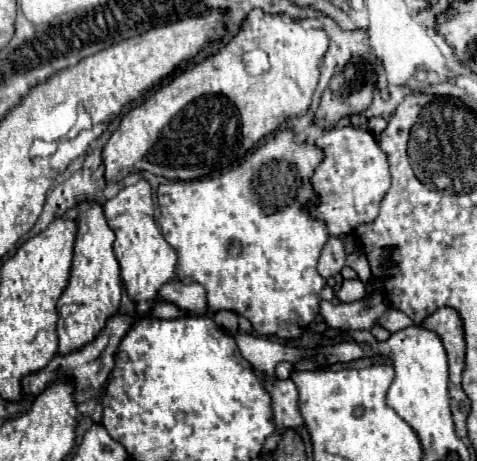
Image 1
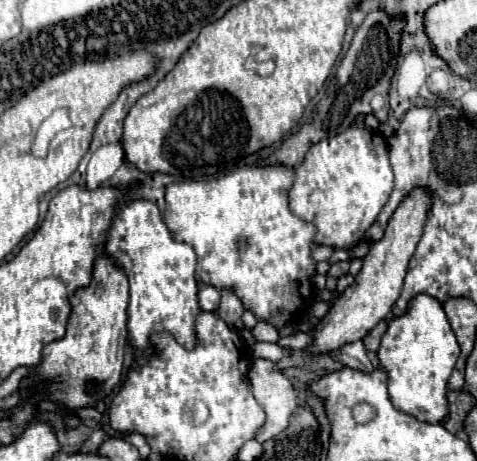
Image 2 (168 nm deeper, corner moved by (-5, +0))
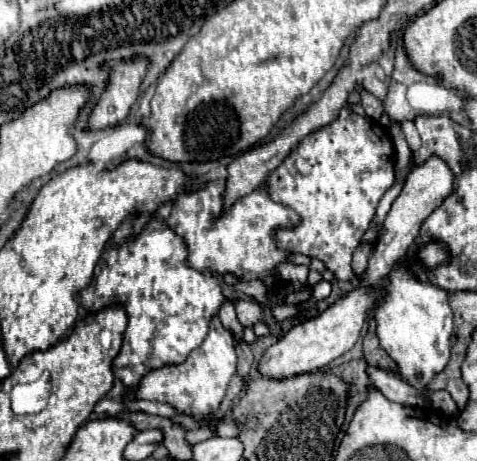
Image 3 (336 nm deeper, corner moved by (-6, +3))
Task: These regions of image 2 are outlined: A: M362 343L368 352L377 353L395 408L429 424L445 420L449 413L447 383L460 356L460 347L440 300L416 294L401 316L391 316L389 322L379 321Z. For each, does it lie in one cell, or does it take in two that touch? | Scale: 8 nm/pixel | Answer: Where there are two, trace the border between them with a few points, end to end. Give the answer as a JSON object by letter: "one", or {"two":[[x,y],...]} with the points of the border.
{"A":{"two":[[387,322],[381,337],[376,352]]}}

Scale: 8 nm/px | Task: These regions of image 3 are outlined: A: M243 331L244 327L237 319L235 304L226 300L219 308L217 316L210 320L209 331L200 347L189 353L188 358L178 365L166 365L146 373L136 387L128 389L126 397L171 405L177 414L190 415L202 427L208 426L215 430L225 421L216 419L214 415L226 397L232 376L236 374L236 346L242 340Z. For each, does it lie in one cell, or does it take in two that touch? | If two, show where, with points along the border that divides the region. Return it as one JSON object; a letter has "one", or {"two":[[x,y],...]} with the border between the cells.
{"A":{"two":[[217,316],[221,324],[237,341]]}}

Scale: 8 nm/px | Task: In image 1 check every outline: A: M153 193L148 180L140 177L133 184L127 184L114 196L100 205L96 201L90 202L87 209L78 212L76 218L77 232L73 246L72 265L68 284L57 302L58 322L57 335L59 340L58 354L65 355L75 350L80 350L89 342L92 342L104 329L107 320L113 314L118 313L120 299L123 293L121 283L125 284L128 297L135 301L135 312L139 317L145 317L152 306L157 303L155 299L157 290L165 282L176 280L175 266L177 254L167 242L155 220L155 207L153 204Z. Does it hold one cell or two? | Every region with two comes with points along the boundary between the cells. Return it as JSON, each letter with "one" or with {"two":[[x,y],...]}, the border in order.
{"A":{"two":[[103,205],[105,220],[114,234],[112,251],[119,266],[122,282]]}}

